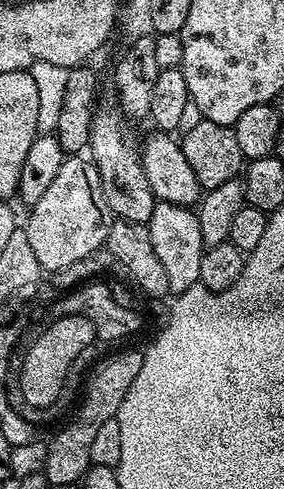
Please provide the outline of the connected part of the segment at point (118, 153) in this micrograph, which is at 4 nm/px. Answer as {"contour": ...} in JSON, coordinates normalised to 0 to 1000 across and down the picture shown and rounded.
{"contour":[[[391,215],[327,231],[306,305],[324,307],[317,323],[338,333],[338,350],[359,368],[359,393],[398,440],[437,454],[518,458],[556,407],[528,384],[528,368],[514,368],[514,344],[493,325],[500,290],[489,280],[479,284],[465,268],[468,252],[437,239],[419,215]]]}

